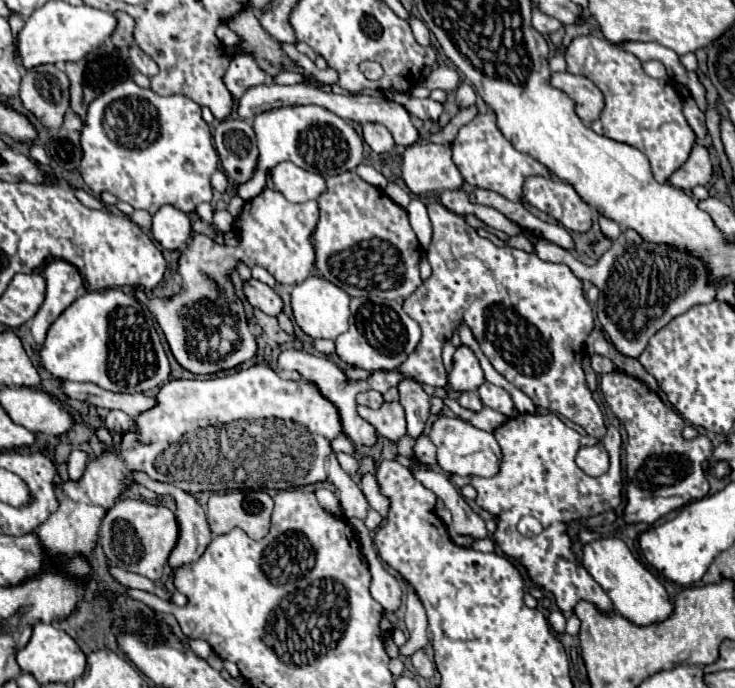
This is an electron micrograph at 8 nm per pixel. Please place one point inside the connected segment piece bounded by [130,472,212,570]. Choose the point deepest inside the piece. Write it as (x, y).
(195, 535)

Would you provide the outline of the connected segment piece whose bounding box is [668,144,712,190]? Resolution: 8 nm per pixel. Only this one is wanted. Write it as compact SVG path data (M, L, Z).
M696 144L692 148L690 158L684 162L682 168L678 168L672 176L670 176L670 184L682 190L692 190L698 184L708 184L712 178L712 162L708 156L708 150L700 144Z

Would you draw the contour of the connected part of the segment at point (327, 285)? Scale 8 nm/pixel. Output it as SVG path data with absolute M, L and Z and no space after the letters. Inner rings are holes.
M312 274L308 276L304 282L296 284L296 288L292 290L292 310L294 310L294 320L296 324L312 338L338 338L342 332L346 332L348 328L348 318L350 318L350 296L338 288L336 284L332 284L330 280Z

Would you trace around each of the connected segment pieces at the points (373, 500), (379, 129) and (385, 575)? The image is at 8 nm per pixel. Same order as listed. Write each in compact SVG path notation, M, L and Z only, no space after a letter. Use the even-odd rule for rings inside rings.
M364 474L362 492L364 492L368 504L386 518L388 516L388 508L390 508L390 500L386 496L382 496L382 492L378 488L378 482L376 482L376 478L372 474Z
M364 124L362 128L364 128L364 140L368 142L368 146L374 152L378 152L378 154L392 152L394 138L386 130L386 126L382 126L382 124Z
M352 518L348 519L348 522L360 538L360 552L362 552L364 560L368 562L368 568L372 574L372 582L370 582L372 598L378 600L386 612L396 612L400 606L400 598L402 598L402 590L400 590L398 580L382 566L382 560L378 558L378 554L374 550L370 530L366 528L364 521Z

